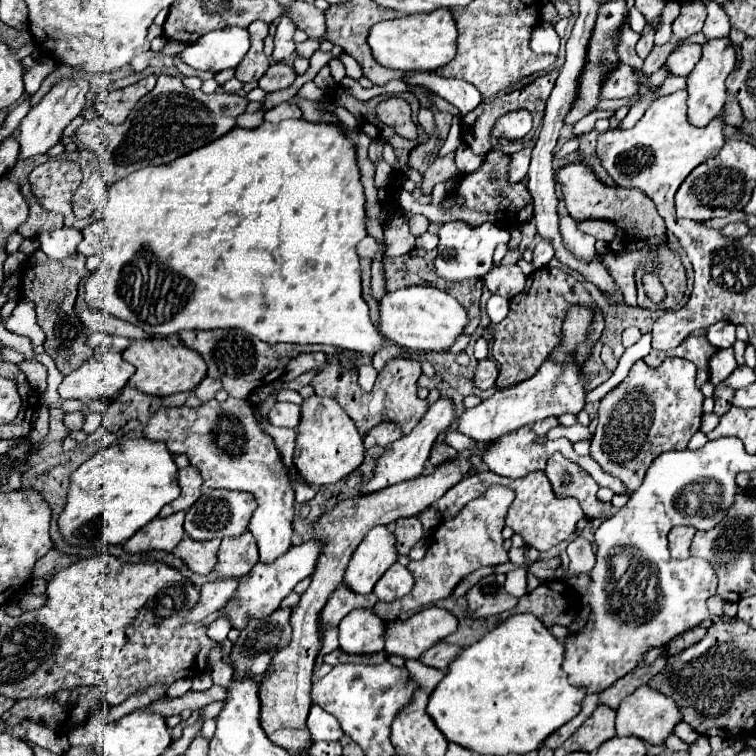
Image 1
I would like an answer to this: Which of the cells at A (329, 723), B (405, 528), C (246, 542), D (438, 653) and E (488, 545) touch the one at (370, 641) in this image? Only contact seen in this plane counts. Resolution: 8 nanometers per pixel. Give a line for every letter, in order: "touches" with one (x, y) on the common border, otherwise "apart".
A: apart
B: apart
C: apart
D: apart
E: touches (379, 615)

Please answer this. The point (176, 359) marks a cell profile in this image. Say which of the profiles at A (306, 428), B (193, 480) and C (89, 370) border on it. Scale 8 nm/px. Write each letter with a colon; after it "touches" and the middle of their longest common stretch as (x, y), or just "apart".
A: apart
B: apart
C: touches (130, 364)

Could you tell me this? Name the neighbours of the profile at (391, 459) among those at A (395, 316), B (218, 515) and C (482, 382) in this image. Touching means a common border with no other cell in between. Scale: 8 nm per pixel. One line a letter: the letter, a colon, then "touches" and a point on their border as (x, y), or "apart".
A: apart
B: apart
C: apart

